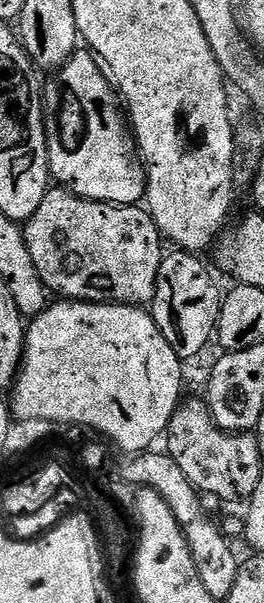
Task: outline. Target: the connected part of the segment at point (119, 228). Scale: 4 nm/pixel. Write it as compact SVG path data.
M65 186L50 187L39 210L35 210L31 221L33 233L27 236L29 254L35 265L35 272L45 279L45 284L62 297L71 300L92 300L94 302L116 302L149 306L161 280L163 237L157 229L152 214L144 207L132 204L109 204L106 200L89 200L78 196Z

